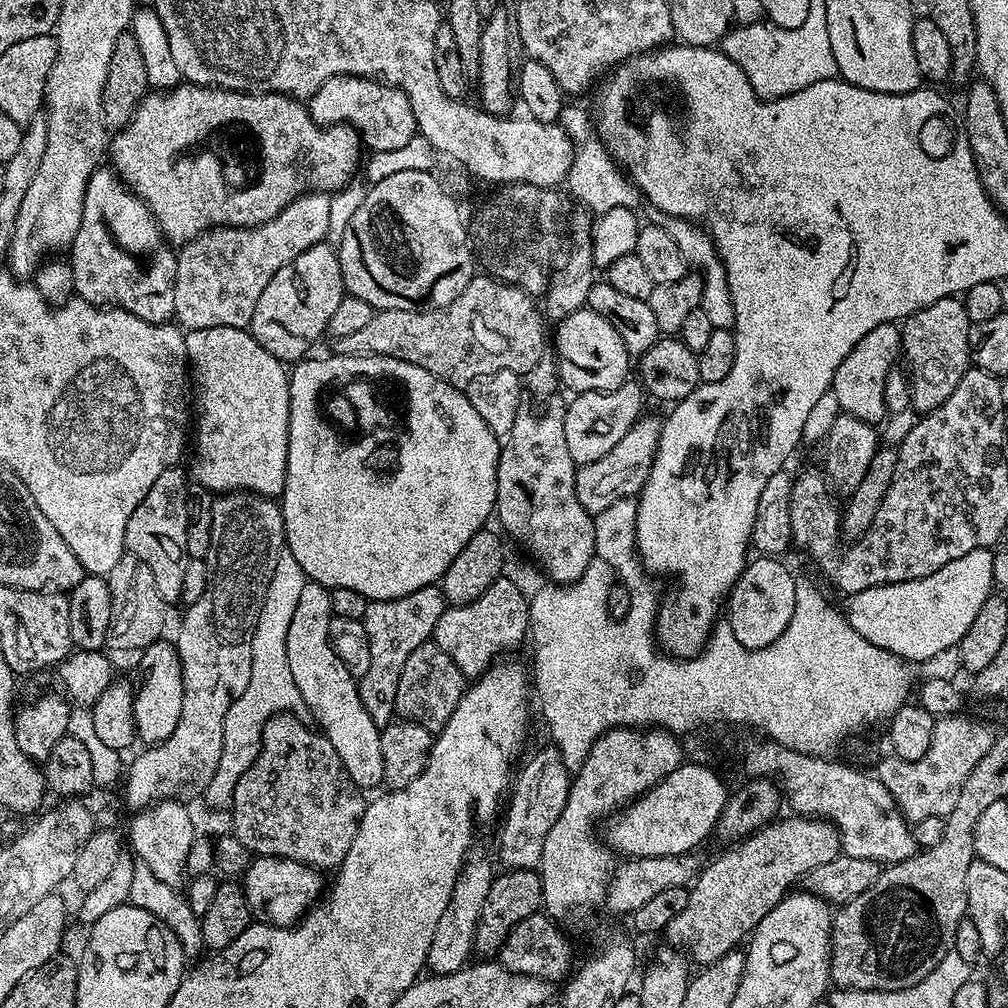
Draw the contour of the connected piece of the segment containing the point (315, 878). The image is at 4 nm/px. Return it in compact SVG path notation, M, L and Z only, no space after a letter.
M256 856L242 877L244 897L248 899L248 907L257 917L263 918L267 923L274 924L278 928L287 928L303 920L304 913L321 899L326 888L326 880L324 884L324 880L320 876L323 875L317 869L307 868L302 862L294 862L290 858Z

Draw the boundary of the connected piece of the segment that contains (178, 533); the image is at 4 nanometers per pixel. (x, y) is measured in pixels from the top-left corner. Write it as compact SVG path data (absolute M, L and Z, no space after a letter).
M180 466L162 470L162 474L158 474L158 479L154 481L154 486L150 486L146 498L142 498L134 514L130 514L130 522L126 522L125 553L150 566L150 574L154 574L154 586L158 586L158 594L162 594L164 603L168 606L180 604L182 582L189 562L186 550L189 483L189 477L184 477Z

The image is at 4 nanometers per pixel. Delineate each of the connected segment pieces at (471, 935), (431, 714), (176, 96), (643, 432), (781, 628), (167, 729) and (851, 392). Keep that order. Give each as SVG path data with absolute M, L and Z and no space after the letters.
M475 856L464 861L464 868L454 882L454 894L450 894L450 906L446 906L446 914L442 914L442 919L438 921L438 930L434 930L434 942L430 942L426 965L429 973L438 976L454 974L473 959L476 927L480 921L482 906L488 904L490 886L494 879L491 862Z
M431 639L410 654L406 658L406 666L402 666L402 678L398 678L398 698L396 699L396 716L401 720L409 720L418 726L422 726L428 732L439 734L446 722L450 722L450 714L458 706L458 702L464 697L466 677L450 654L442 650L436 641Z
M181 82L175 88L167 90L152 90L141 100L132 116L132 121L126 127L115 133L110 140L111 167L117 176L150 211L156 220L156 225L164 233L165 241L172 246L183 246L203 232L211 232L213 228L253 228L259 224L270 222L301 194L310 192L327 192L336 194L339 188L344 188L352 180L356 167L361 167L360 148L362 137L350 124L329 124L321 126L313 120L307 107L294 96L284 96L281 92L232 92L229 88L203 88L200 84Z
M641 415L635 426L598 462L581 464L576 470L574 490L578 494L578 502L582 502L582 510L586 510L592 517L596 517L600 511L613 506L619 499L639 497L644 488L646 478L652 469L652 463L658 450L658 438L660 437L661 417Z
M757 555L755 559L749 559L745 563L744 573L732 585L726 601L726 622L730 630L734 630L734 638L752 652L773 644L784 633L786 626L790 626L790 618L794 614L794 590L797 582L797 577L792 576L791 570L783 564L783 559L761 555Z
M168 638L156 640L149 648L143 649L138 659L140 665L136 668L132 693L136 740L144 746L161 744L174 734L174 726L178 726L178 718L182 714L182 662L175 643Z
M896 324L874 326L874 330L870 330L870 334L866 334L866 338L862 338L846 358L842 358L842 364L832 379L830 395L838 398L841 413L873 426L879 425L885 419L884 395L888 392L888 375L901 356L900 328Z

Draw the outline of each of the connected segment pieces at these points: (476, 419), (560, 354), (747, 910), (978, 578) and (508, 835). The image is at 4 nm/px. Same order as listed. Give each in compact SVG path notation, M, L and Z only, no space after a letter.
M320 356L317 360L305 358L293 363L288 377L288 473L284 483L282 511L284 514L284 543L286 551L294 554L298 566L313 584L329 590L345 588L358 590L368 601L393 600L422 586L436 584L444 571L454 562L458 550L474 538L474 534L485 527L496 507L496 471L500 457L501 441L482 422L478 410L470 406L467 391L457 385L447 384L442 378L406 362L402 358L389 356Z
M582 307L569 316L563 316L555 325L556 328L556 368L560 371L560 380L568 388L573 388L573 393L582 392L609 392L618 390L629 379L628 363L630 357L626 346L622 346L622 338L618 338L614 326L606 322L606 318L601 318L599 314L594 314L588 307Z
M799 814L789 817L789 820L773 820L766 827L759 828L751 836L729 847L732 849L722 853L713 864L705 863L701 867L700 875L691 885L686 910L682 910L682 914L674 918L674 922L670 922L664 931L664 938L678 947L675 949L684 952L688 950L687 955L693 963L696 961L700 966L707 966L733 951L739 945L737 943L741 939L742 942L758 926L758 922L762 922L762 918L766 918L766 914L774 910L774 906L778 906L778 902L784 899L795 880L803 881L818 866L824 866L826 862L841 855L840 831L831 820Z
M992 548L970 550L970 554L962 554L962 558L946 562L942 570L926 574L926 578L851 593L846 607L848 624L854 626L866 642L909 662L923 662L956 648L966 630L970 630L978 610L982 610L982 602L993 595L992 554Z
M547 747L534 753L521 768L519 765L506 800L504 829L500 832L500 860L508 870L535 869L539 865L542 846L546 846L546 834L550 834L550 826L558 822L558 814L562 814L568 801L570 769L562 762L556 747Z

